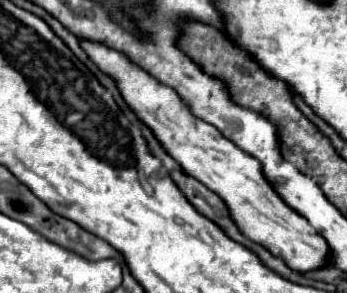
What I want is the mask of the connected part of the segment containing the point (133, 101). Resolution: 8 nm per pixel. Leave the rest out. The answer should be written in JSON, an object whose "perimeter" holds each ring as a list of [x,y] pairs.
{"perimeter":[[[79,39],[79,43],[87,57],[103,73],[115,79],[131,111],[153,131],[157,141],[183,167],[183,171],[201,181],[207,189],[211,189],[223,199],[233,223],[247,239],[267,247],[275,257],[281,257],[293,271],[299,273],[313,271],[327,263],[327,241],[307,223],[305,217],[297,215],[285,205],[285,201],[273,191],[273,187],[263,177],[261,165],[255,157],[251,157],[233,141],[223,137],[213,125],[195,117],[189,105],[171,87],[155,81],[155,77],[147,75],[125,53],[119,53],[99,41],[95,43],[89,39]]]}

